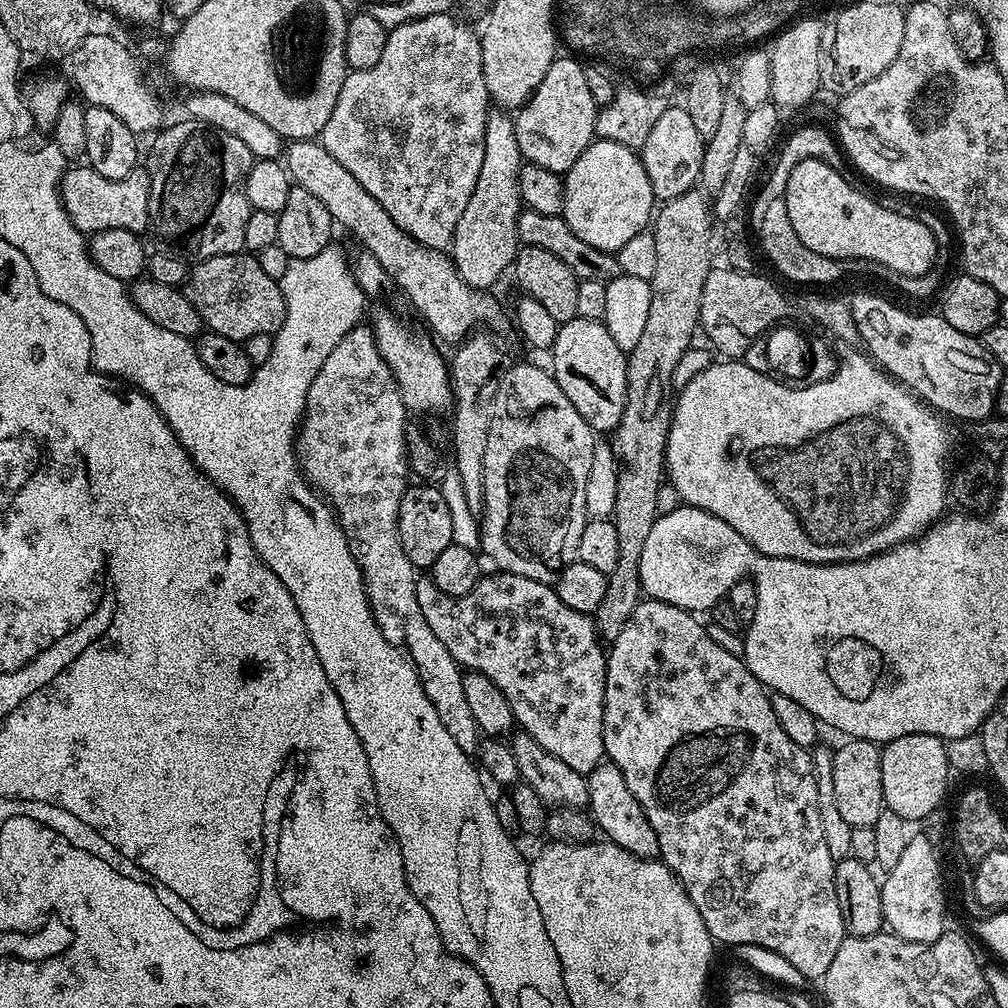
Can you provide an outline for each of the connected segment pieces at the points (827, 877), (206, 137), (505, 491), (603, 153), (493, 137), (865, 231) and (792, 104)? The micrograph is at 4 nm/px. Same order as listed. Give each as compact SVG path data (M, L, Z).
M644 598L634 610L634 614L630 614L630 622L622 626L622 634L618 634L618 638L611 641L606 652L608 665L604 691L604 750L607 759L616 764L618 770L622 770L622 778L626 778L630 794L638 798L646 818L650 818L650 826L654 826L654 834L658 834L659 859L663 860L664 865L682 882L686 894L690 894L690 902L698 906L698 914L702 914L702 922L706 922L706 930L713 941L720 943L721 940L730 946L753 944L765 947L786 958L808 982L819 981L826 974L826 970L830 970L830 962L834 962L834 954L838 954L838 946L846 933L834 886L836 861L830 858L830 850L826 850L826 838L822 838L818 782L816 767L812 765L811 751L798 746L798 742L793 742L786 735L786 730L782 730L774 714L769 689L765 688L758 678L754 678L743 659L718 646L718 643L710 638L705 625L699 624L696 618L684 608L661 600Z
M191 118L183 119L177 124L169 123L163 130L157 131L154 136L156 141L148 152L146 171L152 180L148 207L148 227L151 235L156 235L167 251L185 262L209 260L235 252L243 253L246 218L250 218L254 211L248 204L244 189L244 179L254 163L250 149L240 139L226 134L226 130L211 128L209 124Z
M516 364L507 369L500 377L500 385L494 394L492 403L492 417L490 418L490 430L486 438L486 450L482 458L484 467L484 510L479 517L480 520L480 548L479 551L485 557L489 556L497 565L499 571L518 574L526 578L534 578L543 584L555 585L560 577L560 571L568 564L573 564L577 560L578 542L582 538L582 530L590 518L586 510L586 474L590 474L590 458L594 458L594 450L598 443L597 433L592 431L592 427L574 410L574 402L562 394L562 386L558 386L555 376L547 367L539 368L536 364Z
M593 139L578 162L563 173L562 179L562 215L566 226L570 226L582 242L595 246L597 250L616 253L629 238L634 238L634 234L645 231L653 219L657 199L637 149L627 148L618 142Z
M489 111L482 154L482 170L474 182L474 194L454 226L450 255L458 274L471 288L491 289L503 272L511 269L518 251L518 218L522 211L518 174L522 157L514 134L514 120L507 111Z
M821 160L798 162L798 166L790 170L790 178L784 191L784 205L788 227L794 230L794 234L798 234L802 246L806 246L806 250L814 250L814 254L828 256L831 260L873 260L875 264L886 266L898 274L929 275L936 264L937 233L927 228L919 215L907 216L894 210L886 210L879 199L871 200L866 193L859 192L844 174L841 169L831 168Z
M797 19L788 25L771 41L768 52L770 58L770 94L771 103L781 110L804 108L816 92L821 91L818 58L820 57L820 39L824 33L824 24L816 20Z

